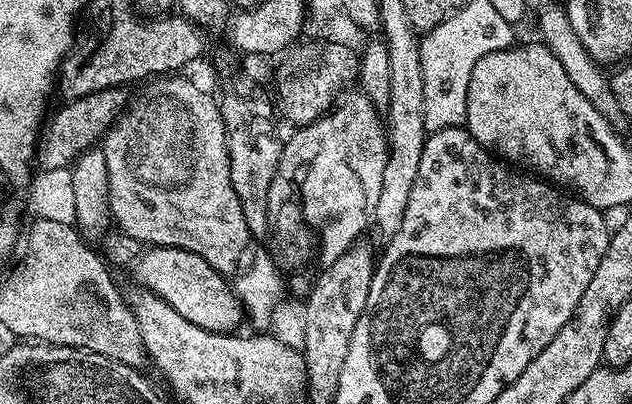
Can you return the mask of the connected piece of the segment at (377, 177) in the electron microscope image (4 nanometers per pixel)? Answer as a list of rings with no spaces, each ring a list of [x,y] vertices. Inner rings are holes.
[[[362,93],[344,98],[334,109],[312,121],[307,126],[300,126],[291,140],[287,139],[285,151],[288,156],[299,159],[294,168],[297,180],[297,195],[301,200],[307,224],[314,228],[318,238],[318,250],[323,253],[323,263],[329,265],[341,257],[353,244],[360,242],[363,230],[369,227],[369,213],[374,212],[377,197],[381,197],[381,181],[387,164],[388,128],[384,116]]]

